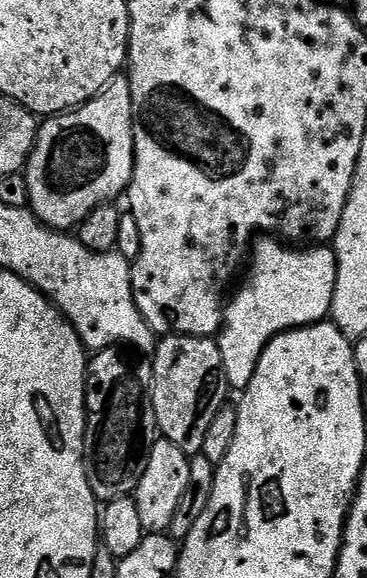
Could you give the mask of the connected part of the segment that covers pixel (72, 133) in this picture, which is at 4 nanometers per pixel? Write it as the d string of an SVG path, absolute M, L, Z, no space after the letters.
M117 77L111 79L90 102L84 103L81 107L71 111L66 111L63 115L53 115L45 118L39 124L36 132L36 144L28 158L28 166L23 172L26 181L30 185L30 201L28 202L28 207L47 227L53 227L55 231L71 232L73 229L79 228L82 220L90 217L90 213L94 209L98 209L103 203L116 201L119 195L121 198L127 192L128 186L132 183L132 170L135 164L136 154L134 153L134 133L132 132L132 90L130 89L127 78Z

